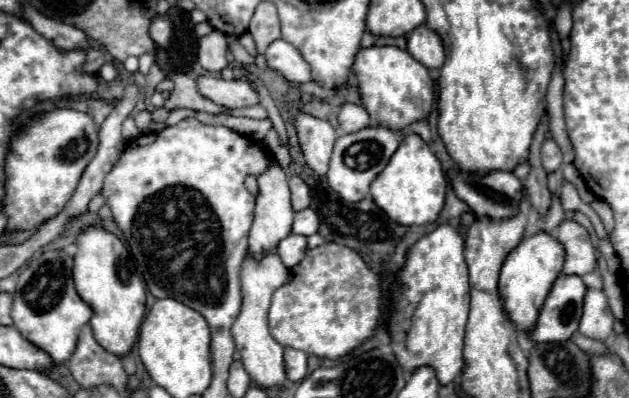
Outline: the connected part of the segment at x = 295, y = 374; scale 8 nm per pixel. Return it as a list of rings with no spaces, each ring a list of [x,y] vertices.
[[[286,347],[284,349],[284,369],[288,381],[302,381],[306,377],[306,353]]]

